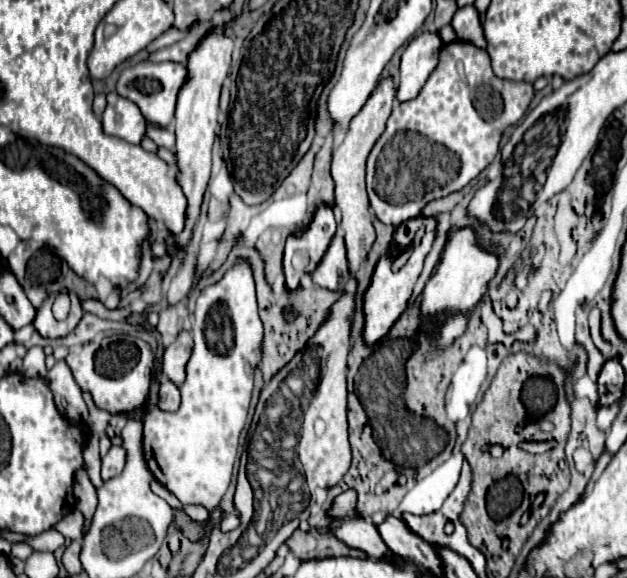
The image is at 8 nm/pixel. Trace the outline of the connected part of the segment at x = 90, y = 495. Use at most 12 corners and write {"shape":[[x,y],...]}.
{"shape":[[84,467],[76,473],[74,495],[84,515],[84,533],[96,511],[96,487]]}

